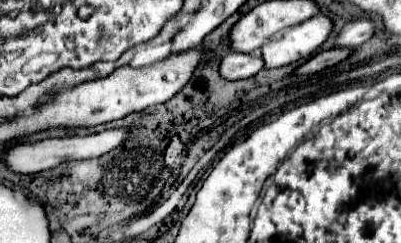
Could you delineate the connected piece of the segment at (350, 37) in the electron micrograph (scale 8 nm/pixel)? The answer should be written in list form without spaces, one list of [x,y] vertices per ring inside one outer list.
[[[358,19],[344,25],[344,29],[338,33],[336,45],[340,47],[360,47],[374,35],[374,23],[370,19]]]

